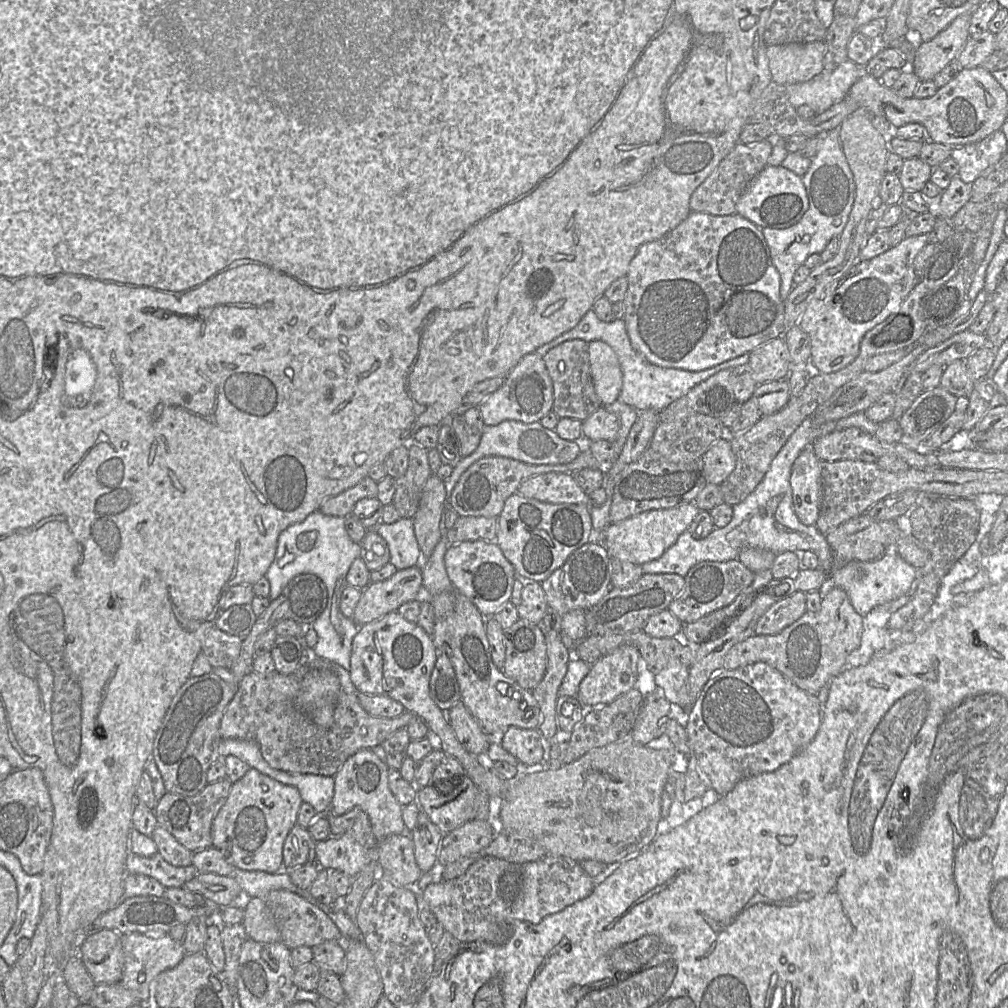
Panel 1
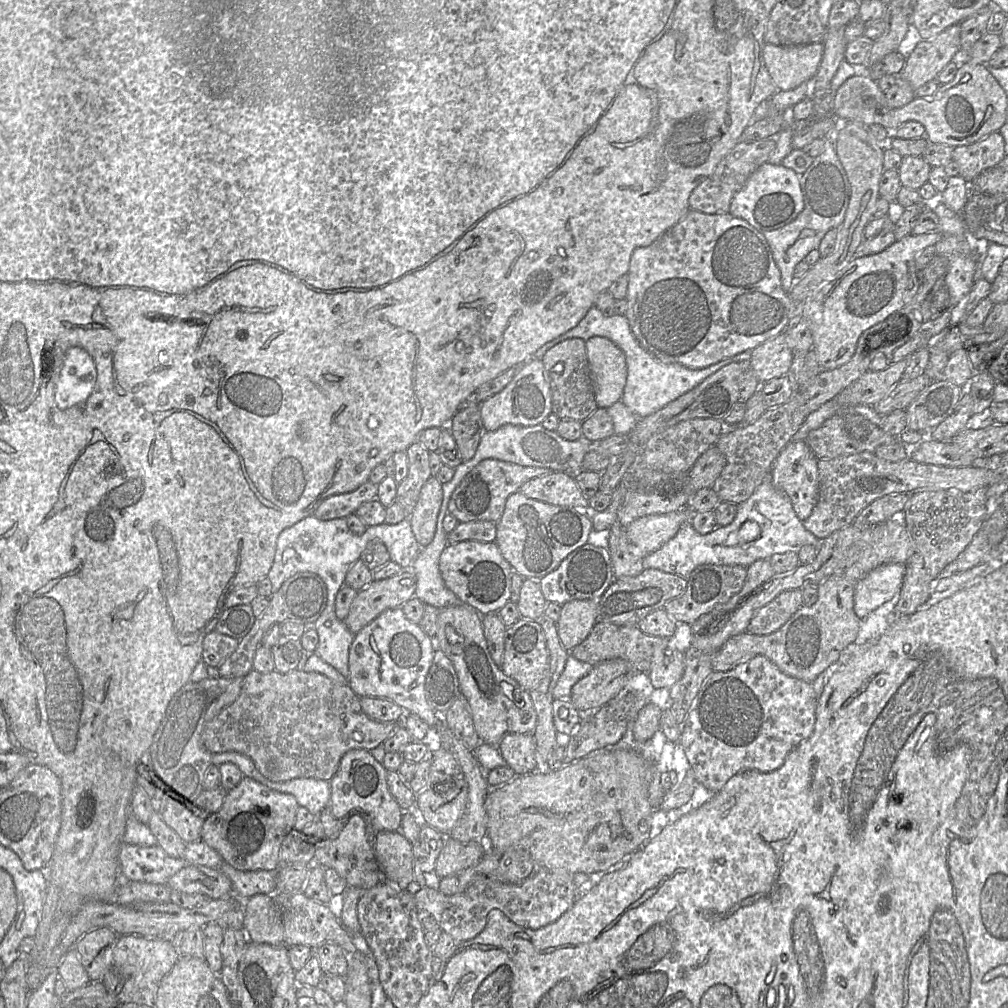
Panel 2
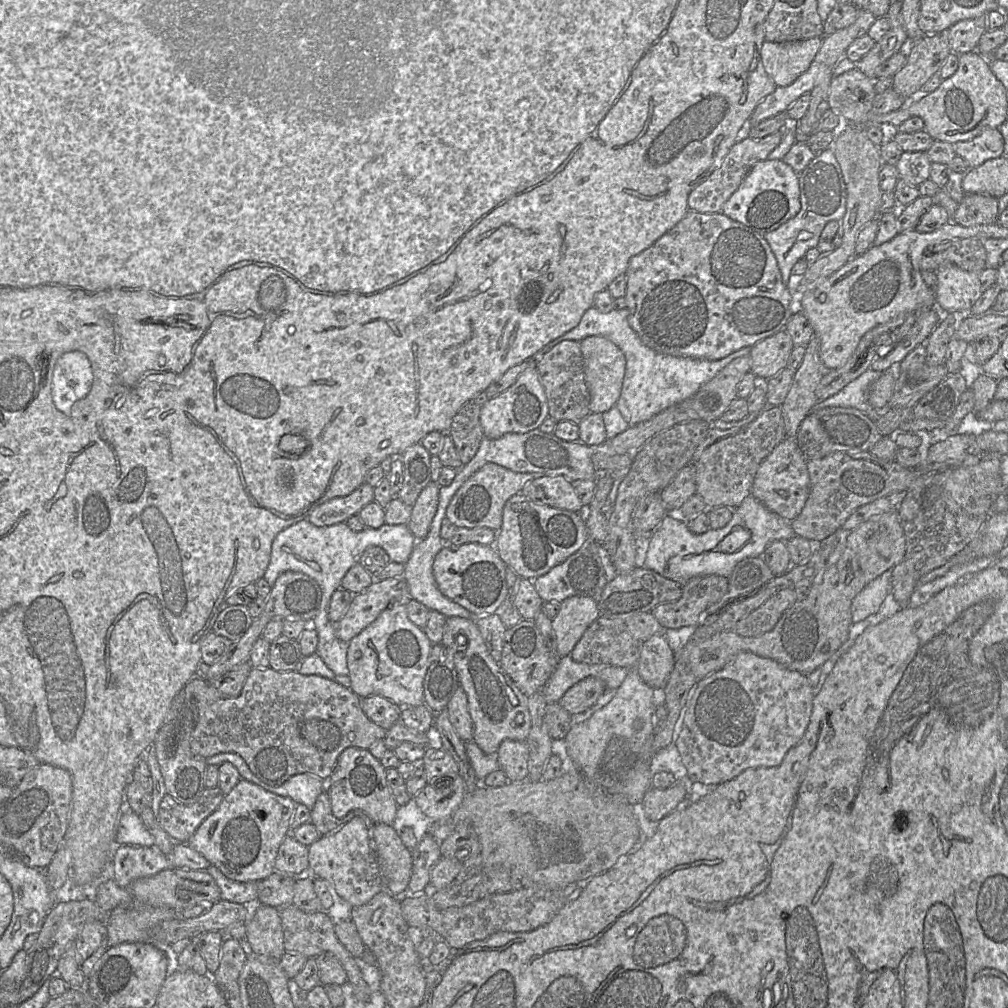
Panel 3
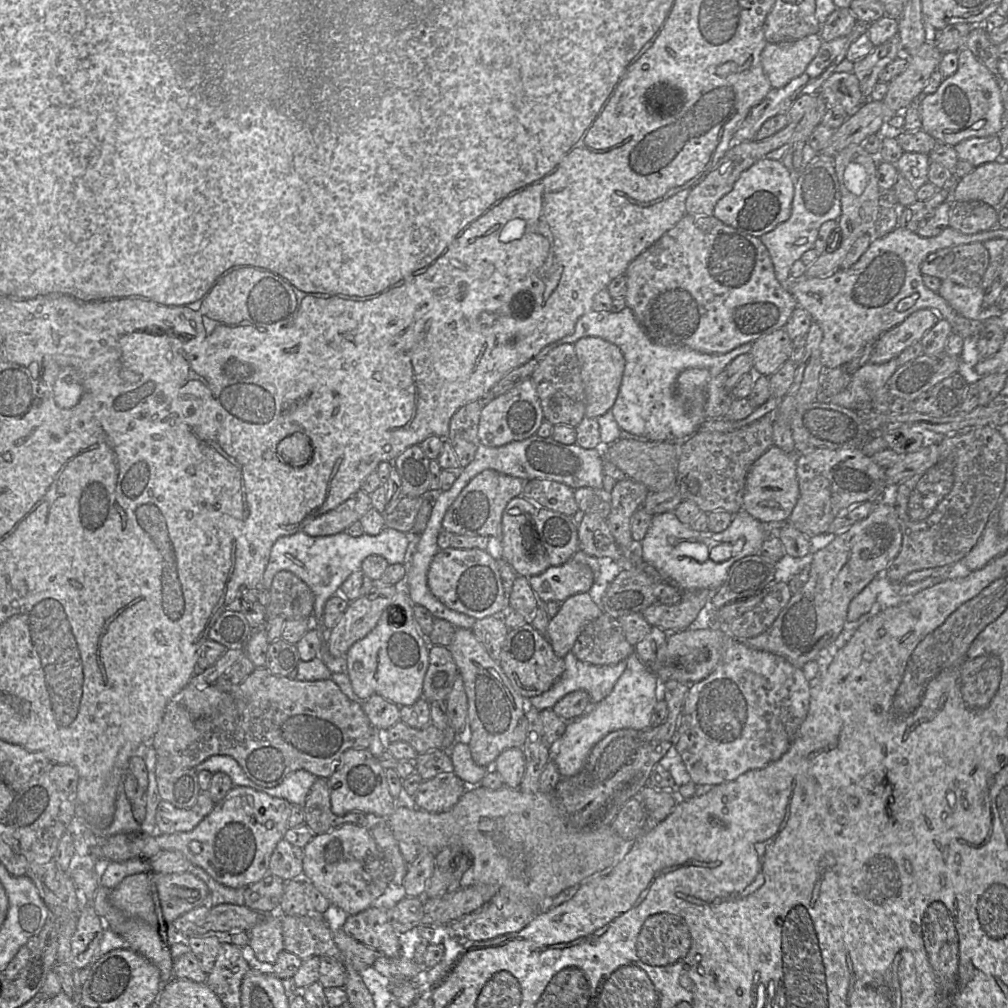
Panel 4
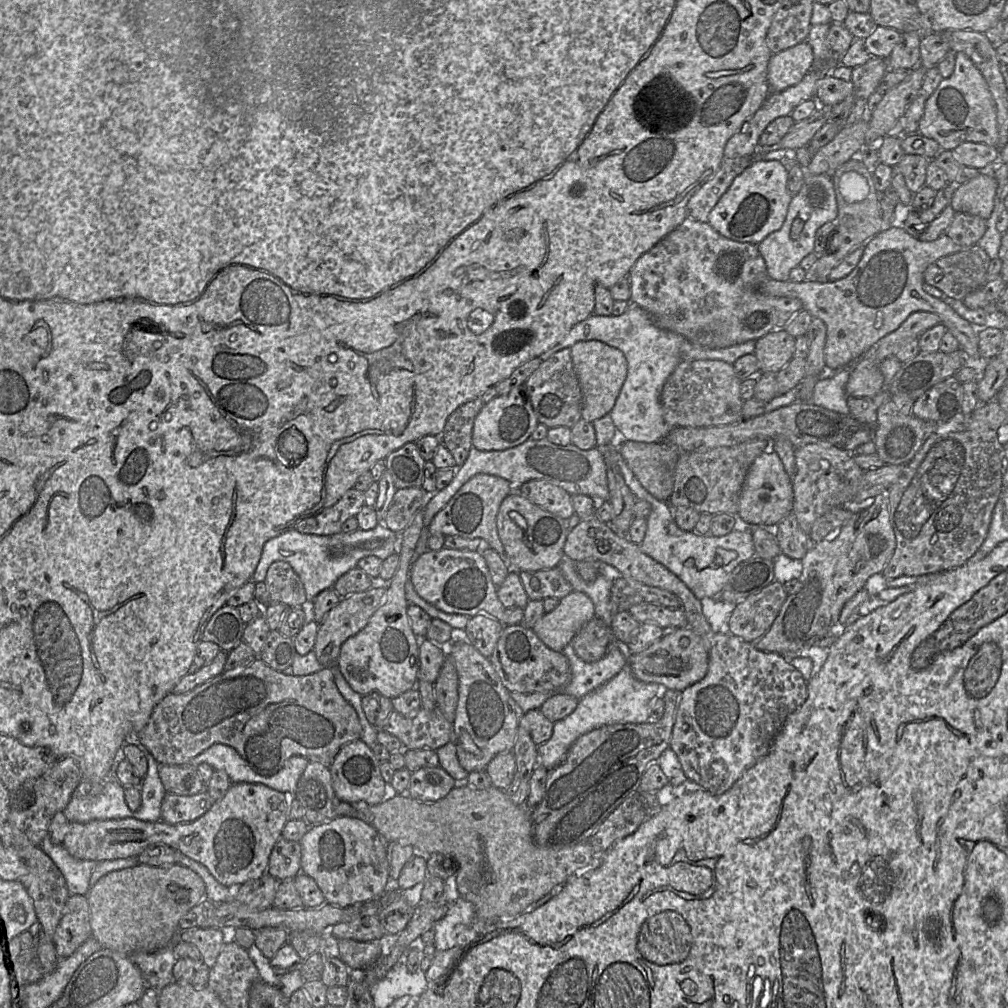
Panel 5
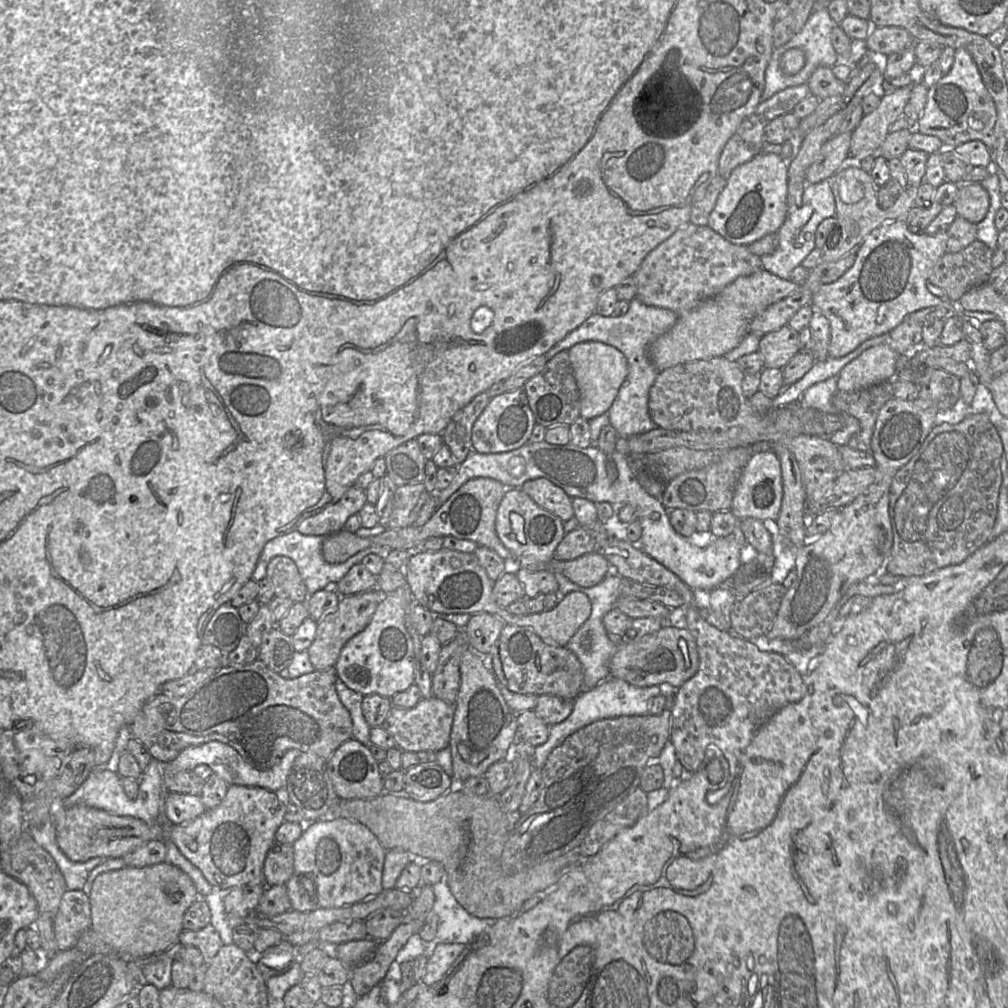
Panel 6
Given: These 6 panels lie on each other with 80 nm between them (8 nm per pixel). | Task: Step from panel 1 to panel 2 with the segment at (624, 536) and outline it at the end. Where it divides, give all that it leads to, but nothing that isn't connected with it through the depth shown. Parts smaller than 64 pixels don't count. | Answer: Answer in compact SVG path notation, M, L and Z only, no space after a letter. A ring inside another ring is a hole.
M683 508L666 514L644 516L626 526L625 532L629 541L645 556L673 538L681 525L690 521L691 514L688 508Z

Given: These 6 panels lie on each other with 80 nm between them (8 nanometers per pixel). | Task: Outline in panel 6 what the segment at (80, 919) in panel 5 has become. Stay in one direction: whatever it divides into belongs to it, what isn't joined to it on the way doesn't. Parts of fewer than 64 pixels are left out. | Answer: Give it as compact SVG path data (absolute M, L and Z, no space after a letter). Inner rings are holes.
M67 890L52 921L58 950L74 948L79 936L91 928L90 902L87 894L83 890Z

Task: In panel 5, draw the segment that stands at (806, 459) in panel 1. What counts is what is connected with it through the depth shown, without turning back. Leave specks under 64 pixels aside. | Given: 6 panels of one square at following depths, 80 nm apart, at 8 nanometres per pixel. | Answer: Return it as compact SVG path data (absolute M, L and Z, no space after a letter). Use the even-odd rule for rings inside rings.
M769 449L758 455L749 467L739 497L737 518L739 523L776 526L789 512L793 505L792 479L784 469L778 454Z

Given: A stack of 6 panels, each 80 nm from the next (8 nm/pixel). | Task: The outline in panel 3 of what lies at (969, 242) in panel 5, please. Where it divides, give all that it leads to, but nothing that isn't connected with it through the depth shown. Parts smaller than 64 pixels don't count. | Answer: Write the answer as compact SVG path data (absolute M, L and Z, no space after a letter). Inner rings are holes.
M965 194L954 213L953 221L963 227L997 222L998 199L990 195Z

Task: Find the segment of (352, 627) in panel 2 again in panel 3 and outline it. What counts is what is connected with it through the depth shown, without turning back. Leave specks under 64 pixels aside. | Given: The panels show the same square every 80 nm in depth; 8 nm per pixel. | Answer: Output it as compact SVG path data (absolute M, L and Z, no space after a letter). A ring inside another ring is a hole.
M402 576L385 580L374 580L365 590L353 596L350 606L335 624L336 636L350 642L393 603L406 603L411 599L407 581Z

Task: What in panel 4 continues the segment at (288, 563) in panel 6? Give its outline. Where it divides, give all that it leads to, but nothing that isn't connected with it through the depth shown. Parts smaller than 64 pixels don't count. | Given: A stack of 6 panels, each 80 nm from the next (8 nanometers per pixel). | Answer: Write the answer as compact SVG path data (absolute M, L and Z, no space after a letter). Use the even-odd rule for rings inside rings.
M279 571L273 577L269 603L265 607L266 620L276 616L285 619L308 618L314 610L312 590L290 571Z

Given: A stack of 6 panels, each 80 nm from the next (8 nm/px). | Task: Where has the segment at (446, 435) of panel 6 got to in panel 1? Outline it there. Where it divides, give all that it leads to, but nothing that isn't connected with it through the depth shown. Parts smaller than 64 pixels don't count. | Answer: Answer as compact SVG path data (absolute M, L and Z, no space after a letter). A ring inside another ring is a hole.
M474 406L463 414L451 416L449 423L460 441L461 457L469 456L478 447L485 425L480 409Z

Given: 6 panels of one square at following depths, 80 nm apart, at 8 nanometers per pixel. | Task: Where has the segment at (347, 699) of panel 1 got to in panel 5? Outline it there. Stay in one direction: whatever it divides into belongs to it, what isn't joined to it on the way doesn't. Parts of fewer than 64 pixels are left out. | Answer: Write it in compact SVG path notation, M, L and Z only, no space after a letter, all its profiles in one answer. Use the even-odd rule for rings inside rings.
M257 658L247 667L237 667L231 670L225 670L189 692L178 694L169 693L156 704L147 724L133 739L146 748L160 765L167 766L187 765L192 758L212 745L224 744L233 748L255 772L270 777L276 774L283 767L284 763L293 756L302 756L306 758L308 762L318 762L330 768L340 749L347 743L360 739L361 733L362 728L354 708L343 698L336 687L333 666L324 667L313 674L293 676L278 672L270 668L260 658Z

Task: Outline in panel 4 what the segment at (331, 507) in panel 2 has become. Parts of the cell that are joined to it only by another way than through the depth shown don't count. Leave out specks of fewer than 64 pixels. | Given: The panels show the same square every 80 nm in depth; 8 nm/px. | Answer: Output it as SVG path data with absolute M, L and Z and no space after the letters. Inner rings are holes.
M360 489L334 509L313 518L301 531L309 536L329 536L343 532L371 507L370 495Z

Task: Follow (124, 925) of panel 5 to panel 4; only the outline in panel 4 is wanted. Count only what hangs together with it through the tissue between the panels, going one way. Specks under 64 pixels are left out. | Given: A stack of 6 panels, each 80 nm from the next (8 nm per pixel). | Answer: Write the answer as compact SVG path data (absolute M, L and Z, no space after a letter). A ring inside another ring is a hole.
M151 871L129 875L109 894L111 904L123 914L141 919L154 927L173 923L180 915L208 903L208 898L206 883L188 871L170 874Z

